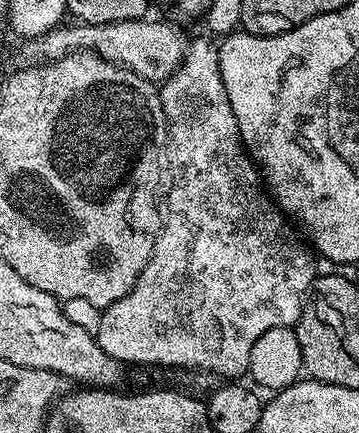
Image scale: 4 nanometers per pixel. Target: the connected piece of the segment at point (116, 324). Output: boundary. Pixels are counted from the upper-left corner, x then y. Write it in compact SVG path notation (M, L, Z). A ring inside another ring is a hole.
M210 37L207 38L199 38L196 42L194 39L183 53L181 65L158 87L165 127L167 126L165 166L166 169L167 166L171 169L171 191L167 194L167 206L165 202L165 221L159 227L151 258L145 264L133 288L128 294L121 296L121 300L117 300L112 306L103 310L101 328L97 337L99 347L110 358L116 358L124 364L136 362L139 366L192 366L195 370L208 370L211 374L220 374L223 377L220 379L223 380L235 380L238 379L235 378L238 374L241 376L247 374L249 352L253 352L253 344L257 344L258 338L263 333L269 332L269 328L294 327L299 321L303 305L307 303L307 295L311 293L311 286L317 277L317 269L315 270L315 262L311 259L312 251L308 243L296 233L292 223L275 205L270 193L265 189L265 183L251 155L247 153L247 147L243 145L237 128L237 116L233 116L233 108L229 108L229 96L221 80L219 47L214 41L210 42L212 41Z

